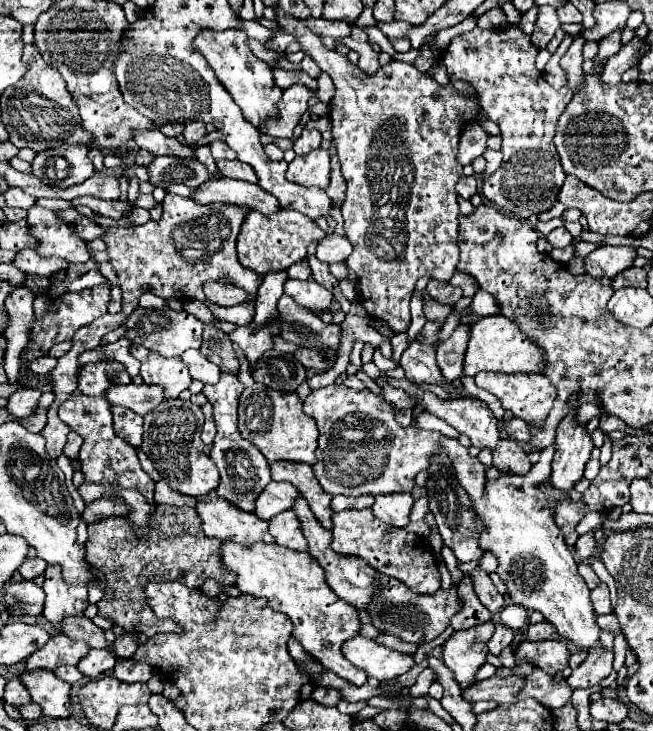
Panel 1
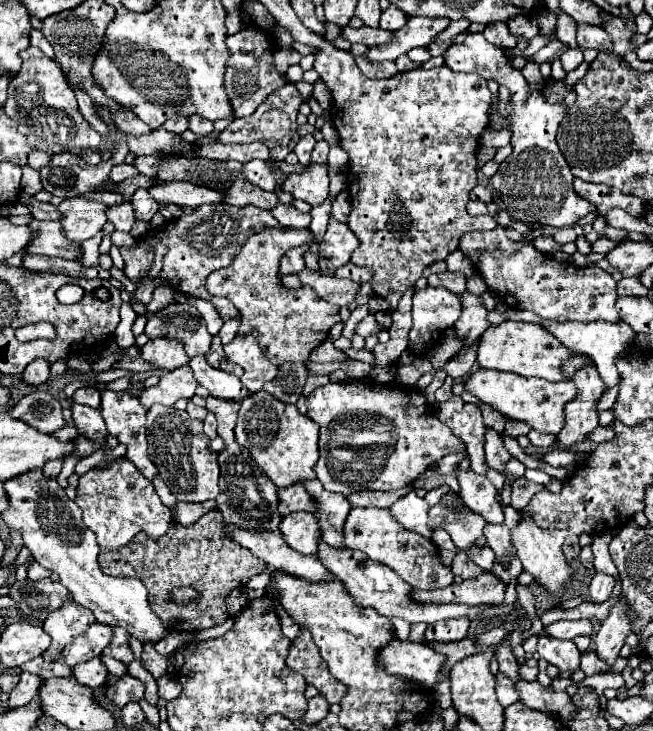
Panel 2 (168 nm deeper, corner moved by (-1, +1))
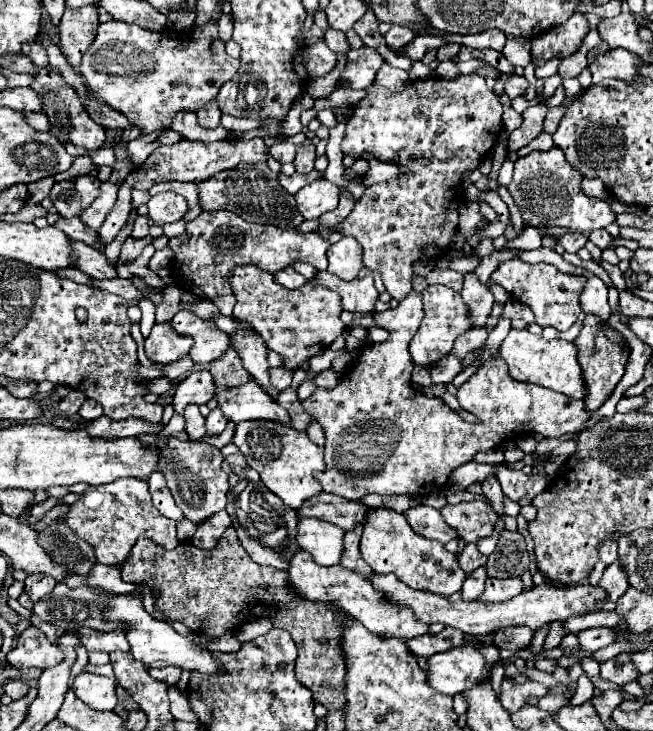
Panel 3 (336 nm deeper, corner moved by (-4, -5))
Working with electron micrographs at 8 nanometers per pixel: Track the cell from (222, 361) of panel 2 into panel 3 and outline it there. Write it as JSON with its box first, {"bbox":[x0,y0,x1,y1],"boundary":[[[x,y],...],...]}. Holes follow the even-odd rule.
{"bbox":[209,348,249,386],"boundary":[[[229,348],[219,360],[215,360],[209,366],[209,372],[211,372],[215,384],[219,384],[219,386],[241,386],[241,384],[249,382],[247,370],[243,368],[243,364],[233,348]]]}

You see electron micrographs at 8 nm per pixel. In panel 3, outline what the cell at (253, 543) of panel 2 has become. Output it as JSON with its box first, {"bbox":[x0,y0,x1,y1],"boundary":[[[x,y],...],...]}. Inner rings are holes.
{"bbox":[287,550,429,640],"boundary":[[[299,550],[291,556],[289,568],[287,568],[287,580],[291,584],[291,592],[295,592],[297,596],[307,598],[307,600],[335,602],[347,614],[357,618],[373,634],[379,634],[385,638],[395,636],[395,638],[409,640],[409,638],[423,636],[429,632],[429,626],[419,622],[409,608],[397,608],[397,606],[383,602],[381,592],[377,592],[367,578],[359,576],[357,572],[347,572],[347,568],[343,568],[339,564],[331,566],[331,568],[319,566],[319,564],[315,564],[315,560],[305,550]]]}

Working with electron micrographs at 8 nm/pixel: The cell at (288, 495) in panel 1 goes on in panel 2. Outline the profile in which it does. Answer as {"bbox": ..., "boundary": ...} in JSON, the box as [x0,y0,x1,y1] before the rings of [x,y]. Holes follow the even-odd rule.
{"bbox":[278,484,316,516],"boundary":[[[304,484],[290,486],[288,490],[278,490],[278,494],[280,494],[278,510],[280,510],[282,516],[288,516],[292,512],[300,512],[300,510],[304,510],[304,512],[314,512],[316,510],[316,502],[306,492]]]}

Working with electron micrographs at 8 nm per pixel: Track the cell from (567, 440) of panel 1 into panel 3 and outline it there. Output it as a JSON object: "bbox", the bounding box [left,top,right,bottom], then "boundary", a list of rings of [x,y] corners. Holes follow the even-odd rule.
{"bbox":[575,314,629,414],"boundary":[[[587,314],[587,318],[583,320],[583,330],[581,334],[575,338],[575,346],[577,346],[577,356],[579,356],[579,364],[583,370],[583,378],[585,378],[585,388],[587,388],[587,396],[585,396],[585,408],[587,414],[595,414],[603,402],[609,398],[609,394],[613,392],[613,388],[617,386],[617,382],[621,380],[621,376],[625,374],[625,362],[629,358],[629,354],[615,342],[611,342],[605,334],[603,334],[603,326],[605,322],[593,314]]]}

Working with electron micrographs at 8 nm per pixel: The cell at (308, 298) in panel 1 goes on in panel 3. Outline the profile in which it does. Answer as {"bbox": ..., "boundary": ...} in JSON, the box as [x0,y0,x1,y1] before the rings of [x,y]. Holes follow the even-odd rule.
{"bbox":[311,270,379,314],"boundary":[[[323,270],[317,272],[317,276],[311,280],[315,286],[325,286],[341,296],[343,310],[353,312],[353,314],[371,314],[377,302],[379,292],[373,286],[373,278],[357,278],[357,280],[339,280],[335,274]]]}

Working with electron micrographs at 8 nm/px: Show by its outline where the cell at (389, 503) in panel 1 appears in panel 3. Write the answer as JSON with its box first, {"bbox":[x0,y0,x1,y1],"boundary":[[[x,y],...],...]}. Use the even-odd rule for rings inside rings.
{"bbox":[405,506,457,544],"boundary":[[[415,506],[415,508],[409,508],[405,512],[407,516],[407,522],[411,524],[411,528],[423,536],[423,538],[429,538],[429,540],[437,540],[441,544],[457,538],[457,532],[447,526],[447,522],[441,518],[439,510],[431,508],[431,506]]]}

